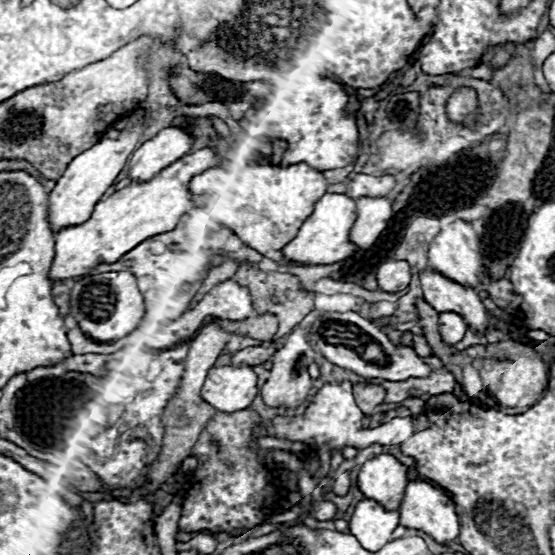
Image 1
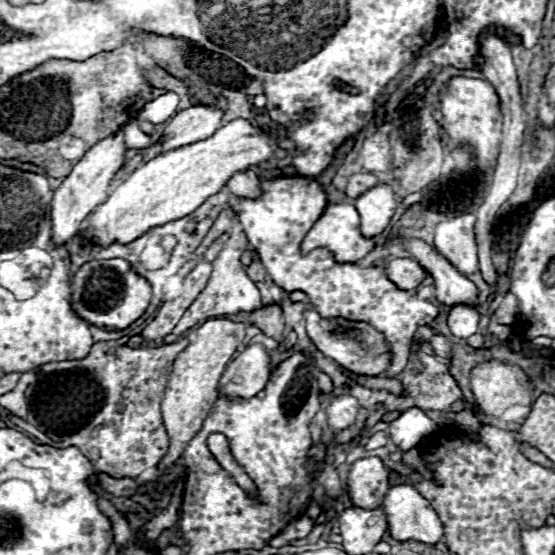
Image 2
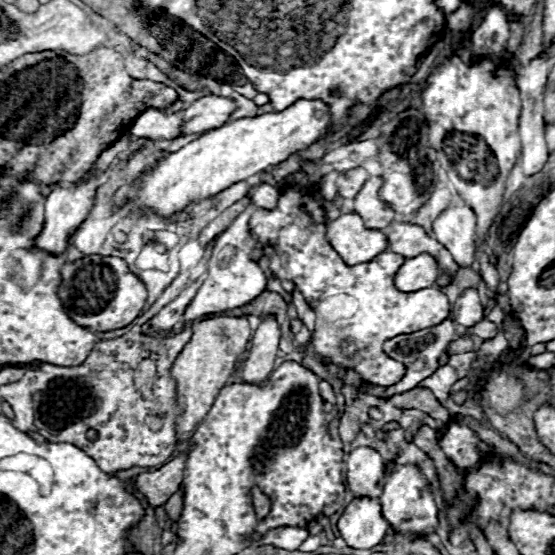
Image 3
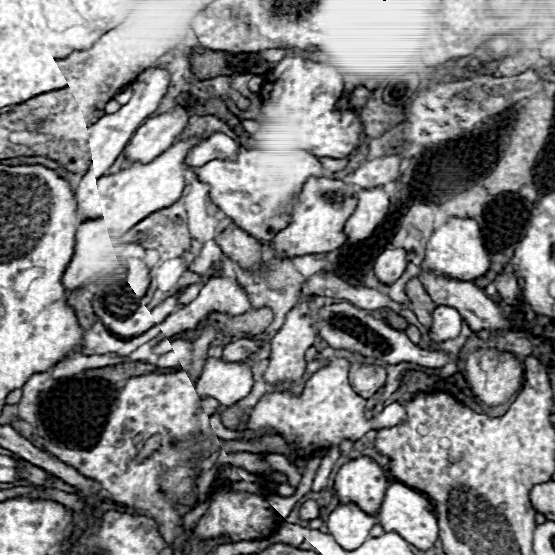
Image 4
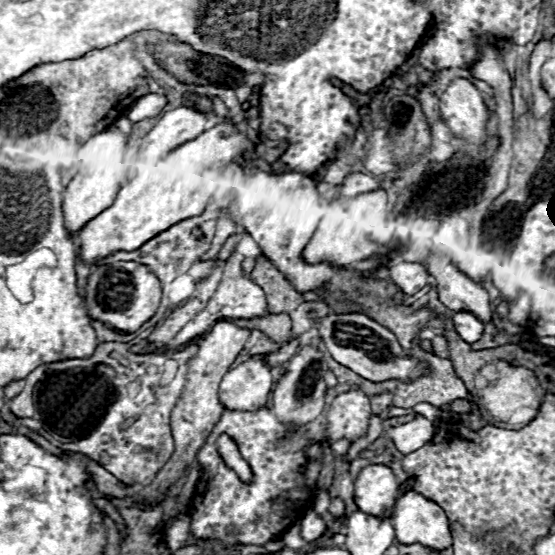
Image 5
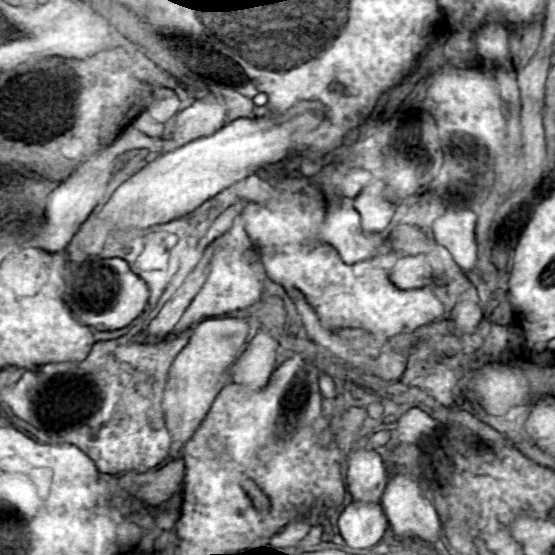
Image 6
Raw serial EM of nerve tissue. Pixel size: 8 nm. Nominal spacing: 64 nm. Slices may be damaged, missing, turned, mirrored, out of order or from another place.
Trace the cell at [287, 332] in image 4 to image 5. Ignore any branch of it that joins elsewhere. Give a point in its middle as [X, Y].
[273, 441]

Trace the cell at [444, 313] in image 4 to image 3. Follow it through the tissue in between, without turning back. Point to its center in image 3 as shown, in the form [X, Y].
[468, 311]

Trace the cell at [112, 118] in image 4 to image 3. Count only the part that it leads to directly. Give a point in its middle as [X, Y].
[66, 209]

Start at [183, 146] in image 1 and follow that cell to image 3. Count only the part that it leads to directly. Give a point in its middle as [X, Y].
[211, 113]

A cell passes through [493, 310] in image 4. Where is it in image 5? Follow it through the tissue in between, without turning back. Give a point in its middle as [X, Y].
[456, 292]

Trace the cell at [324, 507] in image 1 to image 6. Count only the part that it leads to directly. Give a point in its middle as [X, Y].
[285, 538]

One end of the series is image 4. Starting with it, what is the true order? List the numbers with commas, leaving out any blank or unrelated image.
4, 1, 5, 2, 6, 3

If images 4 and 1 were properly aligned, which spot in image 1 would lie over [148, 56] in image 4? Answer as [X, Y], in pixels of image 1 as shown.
[141, 83]

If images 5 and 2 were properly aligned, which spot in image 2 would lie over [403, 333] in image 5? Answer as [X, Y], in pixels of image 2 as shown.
[395, 331]

